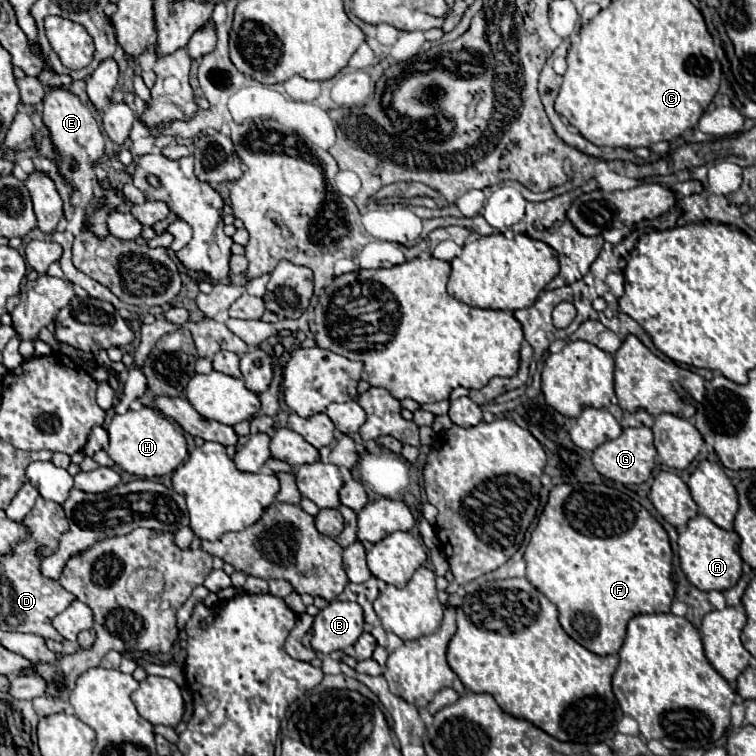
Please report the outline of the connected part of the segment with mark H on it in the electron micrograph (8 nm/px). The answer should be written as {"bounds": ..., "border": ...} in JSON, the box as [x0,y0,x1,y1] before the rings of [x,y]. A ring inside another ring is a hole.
{"bounds":[106,406,188,478],"border":[[[148,406],[140,410],[128,410],[122,416],[114,416],[108,426],[108,434],[110,434],[110,446],[106,452],[110,454],[110,458],[122,470],[140,478],[154,478],[174,472],[188,456],[184,436],[158,410]]]}

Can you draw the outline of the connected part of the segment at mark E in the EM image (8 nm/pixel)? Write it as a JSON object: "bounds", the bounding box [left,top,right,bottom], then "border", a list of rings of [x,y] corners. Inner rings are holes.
{"bounds":[44,88,120,236],"border":[[[48,88],[44,96],[44,124],[48,126],[52,142],[58,150],[56,162],[60,164],[60,174],[72,186],[72,206],[84,208],[84,218],[90,224],[90,232],[96,236],[108,236],[106,218],[114,208],[118,208],[120,196],[114,190],[104,190],[94,178],[94,162],[104,154],[104,138],[92,110],[84,106],[76,94],[62,88]],[[100,196],[106,196],[106,206],[96,210]]]}

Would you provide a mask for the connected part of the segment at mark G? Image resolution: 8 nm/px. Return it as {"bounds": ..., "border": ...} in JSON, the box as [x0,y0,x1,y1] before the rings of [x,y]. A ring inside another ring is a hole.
{"bounds":[592,426,656,484],"border":[[[646,426],[624,428],[622,436],[600,444],[592,452],[592,464],[594,464],[594,468],[602,476],[606,476],[606,478],[610,478],[614,482],[622,482],[622,484],[642,484],[642,482],[646,482],[652,476],[654,460],[656,460],[654,438],[652,438],[652,430],[646,428]]]}

